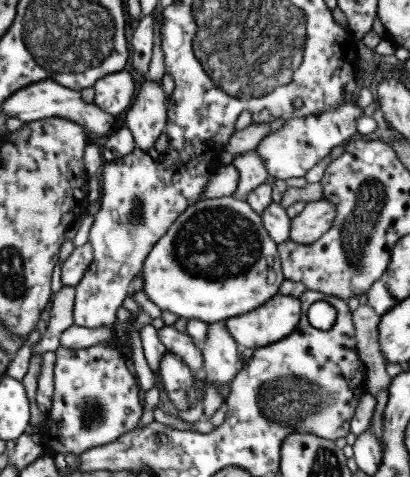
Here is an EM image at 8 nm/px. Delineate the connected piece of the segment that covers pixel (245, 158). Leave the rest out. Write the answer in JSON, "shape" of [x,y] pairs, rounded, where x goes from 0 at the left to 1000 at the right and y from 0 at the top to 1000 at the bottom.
{"shape":[[[627,314],[573,325],[566,344],[585,367],[580,394],[568,413],[578,409],[585,419],[600,419],[607,400],[629,394],[651,375],[651,348]]]}

